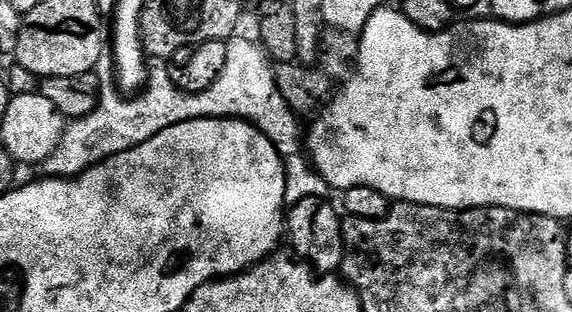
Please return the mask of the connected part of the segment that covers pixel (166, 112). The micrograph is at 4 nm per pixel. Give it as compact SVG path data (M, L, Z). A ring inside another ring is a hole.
M234 35L228 41L227 62L223 66L223 74L219 74L219 78L215 78L215 82L211 82L211 86L207 86L207 90L202 92L184 92L173 80L170 65L159 59L154 59L148 65L145 87L140 94L129 95L122 92L117 86L114 73L102 71L100 73L101 97L95 110L91 110L91 114L78 120L70 119L66 123L59 140L59 146L55 146L53 153L40 164L40 175L55 180L71 180L73 177L86 172L91 166L102 164L103 161L110 160L112 156L123 154L127 150L155 138L155 134L163 134L163 130L167 130L171 126L179 126L183 122L191 122L192 120L246 120L271 141L283 162L286 205L292 206L303 202L303 198L328 197L331 192L329 183L313 167L307 155L307 144L303 139L303 124L302 128L300 124L302 121L298 114L293 112L291 106L283 100L279 86L275 84L274 61L256 39L248 40L247 37L241 35Z

